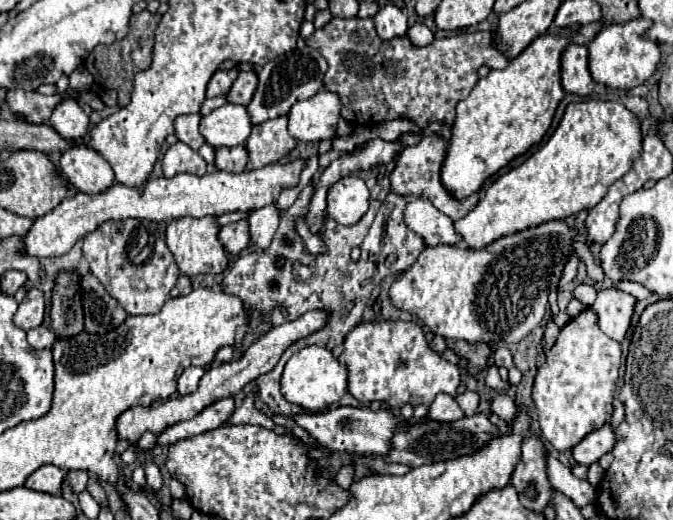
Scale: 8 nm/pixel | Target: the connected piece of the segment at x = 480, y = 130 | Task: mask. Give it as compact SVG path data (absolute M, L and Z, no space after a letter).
M571 26L549 28L513 58L507 68L491 70L481 78L471 94L457 104L455 126L451 128L453 136L447 148L447 166L443 166L447 190L459 194L459 198L467 198L471 190L479 190L481 184L507 166L507 162L543 140L565 96L561 86L561 56L563 50L573 44L573 34L575 30Z

